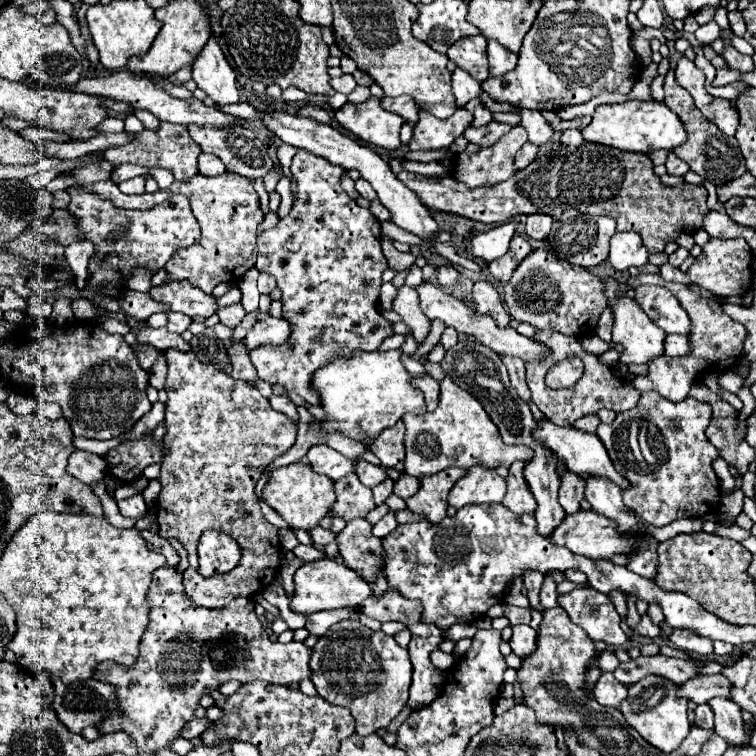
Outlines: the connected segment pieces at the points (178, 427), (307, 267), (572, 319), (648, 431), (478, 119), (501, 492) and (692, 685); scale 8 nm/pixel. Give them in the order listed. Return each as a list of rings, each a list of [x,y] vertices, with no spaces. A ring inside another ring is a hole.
[[[168,350],[164,352],[168,362],[168,376],[166,376],[166,434],[162,440],[164,456],[162,456],[162,470],[158,480],[162,482],[162,492],[156,502],[156,516],[160,524],[162,538],[176,538],[188,550],[190,566],[184,572],[184,588],[194,604],[200,606],[226,606],[238,596],[254,596],[254,592],[262,592],[280,572],[280,550],[278,550],[278,528],[264,520],[258,496],[256,496],[256,482],[266,470],[266,466],[286,454],[294,440],[296,440],[296,426],[290,422],[288,416],[270,408],[268,398],[260,396],[256,388],[252,388],[244,380],[234,380],[230,374],[220,372],[218,368],[204,364],[196,358],[196,354]],[[216,528],[220,532],[228,532],[228,536],[236,538],[242,548],[242,558],[236,568],[226,574],[216,574],[204,578],[198,572],[198,542],[204,530]]]
[[[298,150],[292,158],[292,176],[298,182],[298,200],[292,204],[292,210],[286,218],[278,220],[278,224],[258,236],[258,260],[256,268],[259,272],[272,274],[278,280],[278,288],[282,290],[282,316],[292,320],[292,340],[288,344],[276,348],[254,348],[250,350],[250,358],[258,376],[272,386],[280,386],[286,392],[298,394],[310,404],[316,404],[316,392],[308,388],[308,380],[312,372],[334,360],[336,356],[350,356],[360,350],[376,350],[384,338],[392,336],[390,322],[386,322],[378,308],[376,298],[380,294],[382,272],[386,270],[386,258],[380,248],[380,222],[372,216],[370,210],[360,208],[340,186],[344,168],[334,166],[330,160],[316,156],[306,150]]]
[[[542,248],[532,250],[524,262],[520,262],[512,280],[504,286],[504,296],[510,316],[518,322],[528,322],[540,330],[556,330],[566,336],[586,336],[594,332],[606,308],[604,296],[600,296],[600,278]]]
[[[644,392],[636,408],[628,412],[620,412],[612,424],[598,426],[598,438],[608,450],[608,456],[614,468],[626,476],[632,484],[628,492],[624,492],[624,504],[636,508],[636,514],[650,526],[666,526],[676,518],[702,518],[720,510],[720,480],[712,468],[712,462],[720,456],[704,434],[708,422],[712,418],[712,406],[708,402],[700,402],[692,396],[682,402],[668,402],[658,392]]]
[[[476,98],[476,100],[470,100],[466,106],[464,106],[468,112],[472,112],[472,116],[474,116],[474,120],[472,120],[472,128],[480,128],[480,126],[486,126],[486,124],[490,124],[492,122],[492,114],[490,114],[490,110],[486,110],[482,104],[480,104],[480,100]]]
[[[470,468],[464,478],[460,478],[450,490],[448,502],[456,510],[468,504],[490,504],[502,502],[506,496],[506,480],[496,474],[496,470]]]
[[[714,674],[714,676],[696,676],[692,680],[688,680],[682,688],[680,688],[680,696],[696,702],[696,704],[706,704],[716,696],[722,698],[732,698],[732,684],[728,682],[728,678],[724,678],[722,674]]]

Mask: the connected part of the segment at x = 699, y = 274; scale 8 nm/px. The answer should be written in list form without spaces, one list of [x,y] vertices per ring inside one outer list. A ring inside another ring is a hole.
[[[710,238],[710,242],[702,246],[702,254],[694,260],[694,264],[686,274],[694,284],[710,292],[716,292],[718,296],[740,296],[754,286],[754,272],[750,266],[752,266],[752,250],[748,248],[744,238],[732,238],[732,240]]]

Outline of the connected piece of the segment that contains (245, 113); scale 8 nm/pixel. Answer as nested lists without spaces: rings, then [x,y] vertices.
[[[242,102],[242,104],[232,104],[232,106],[222,106],[220,110],[226,112],[226,114],[232,114],[232,116],[244,118],[244,120],[258,120],[256,110],[254,110],[250,104],[246,104],[246,102]]]

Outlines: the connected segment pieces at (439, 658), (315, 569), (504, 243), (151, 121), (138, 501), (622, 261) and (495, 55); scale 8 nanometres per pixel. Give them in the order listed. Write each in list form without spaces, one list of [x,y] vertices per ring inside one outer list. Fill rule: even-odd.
[[[434,650],[430,654],[430,660],[432,664],[438,668],[438,670],[448,670],[452,664],[454,664],[454,654],[446,654],[442,650]]]
[[[320,558],[314,562],[302,564],[294,574],[294,596],[290,600],[290,610],[300,614],[310,614],[318,610],[334,610],[334,608],[356,608],[368,596],[372,596],[372,588],[366,580],[362,580],[354,570],[344,566],[338,560]]]
[[[506,222],[502,226],[496,226],[488,232],[482,232],[472,238],[472,252],[474,256],[482,258],[484,262],[492,262],[508,252],[510,240],[516,234],[518,222]]]
[[[136,108],[134,110],[134,114],[142,120],[142,124],[146,126],[146,128],[150,128],[150,130],[156,130],[158,128],[158,124],[160,124],[160,120],[152,114],[152,112],[148,112],[148,110],[142,110],[142,108]]]
[[[136,494],[136,496],[132,496],[132,498],[120,500],[120,502],[118,502],[118,508],[120,508],[120,514],[122,514],[124,518],[136,518],[136,520],[144,518],[146,512],[148,512],[148,506],[146,506],[142,494]]]
[[[616,232],[610,240],[608,262],[616,270],[628,270],[632,266],[640,268],[648,264],[648,250],[630,250],[630,232]]]
[[[488,40],[488,62],[490,62],[490,76],[498,78],[516,68],[518,56],[514,52],[508,52],[494,40]]]

